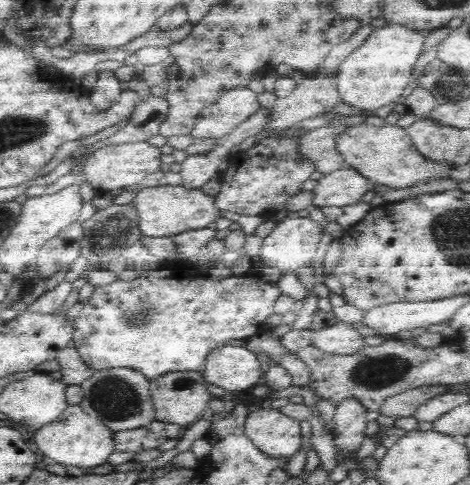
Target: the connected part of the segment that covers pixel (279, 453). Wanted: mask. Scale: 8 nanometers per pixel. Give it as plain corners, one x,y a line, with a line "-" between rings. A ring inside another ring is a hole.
274,408
248,413
245,433
254,447
272,459
288,460
302,448
299,420

